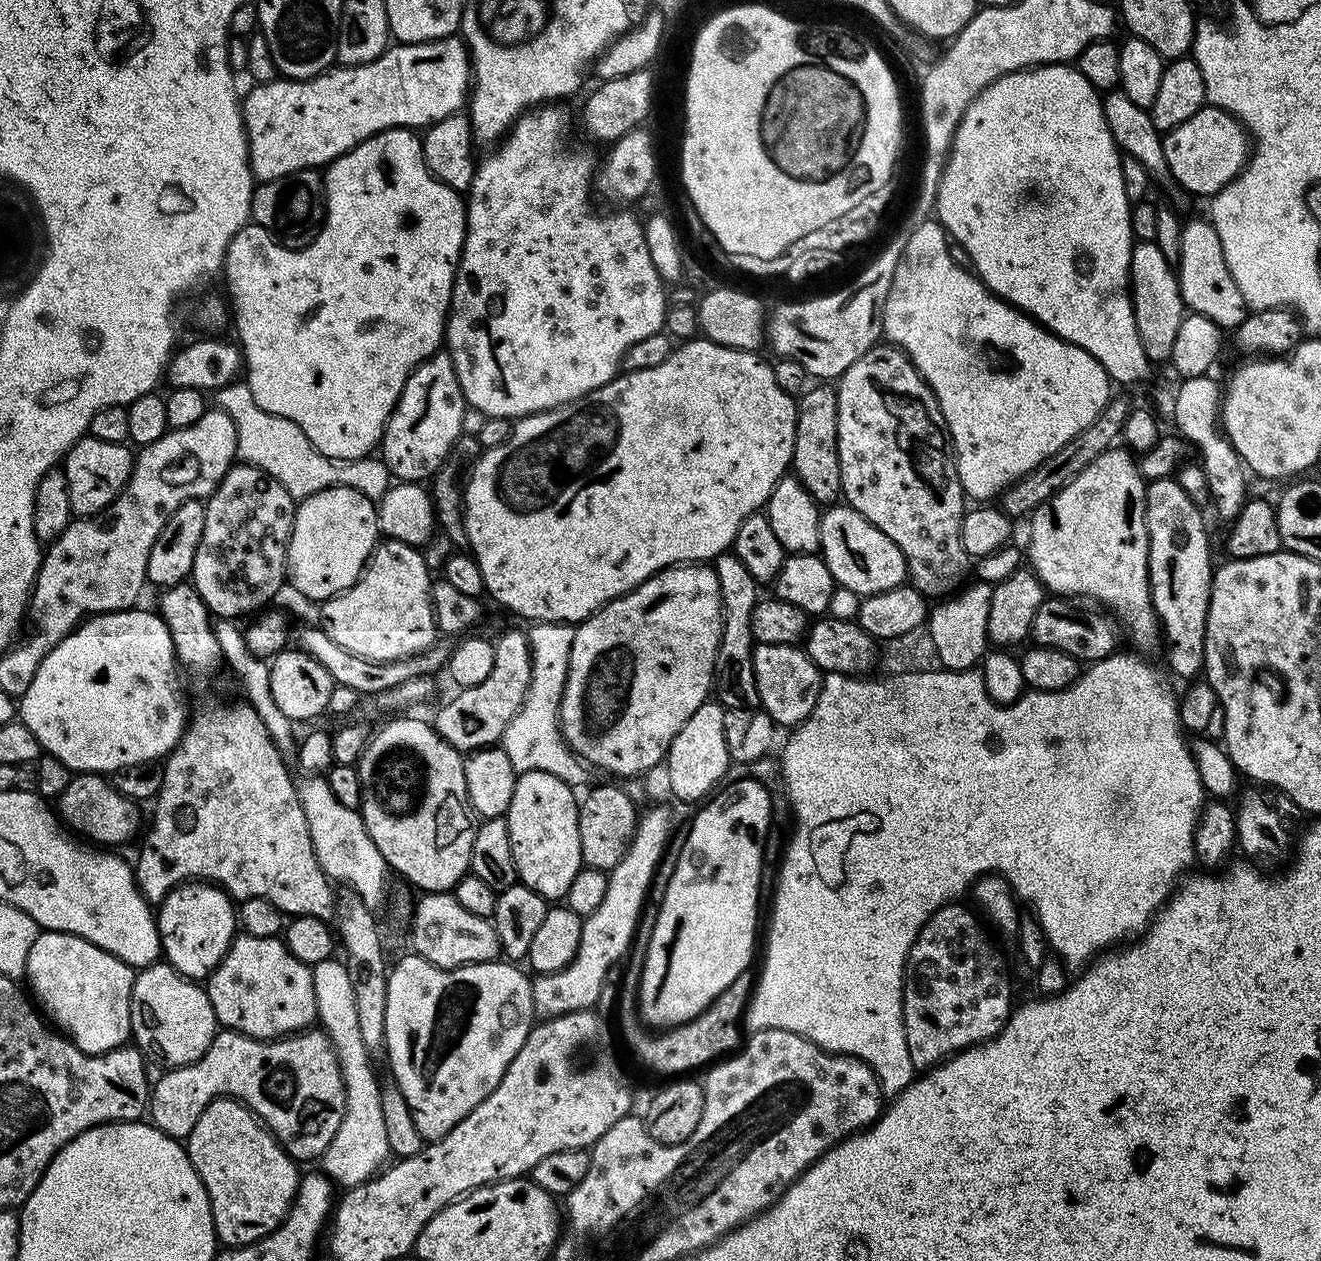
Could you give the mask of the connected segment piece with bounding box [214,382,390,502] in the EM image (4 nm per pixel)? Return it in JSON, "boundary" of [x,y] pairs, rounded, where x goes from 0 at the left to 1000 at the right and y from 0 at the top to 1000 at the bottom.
{"boundary":[[[187,304],[172,305],[163,312],[162,316],[163,323],[177,331],[181,364],[204,376],[204,379],[213,382],[222,397],[231,397],[232,393],[237,393],[248,387],[267,387],[285,398],[295,386],[295,375],[290,364],[285,362],[284,365],[284,361],[279,360],[270,365],[251,365],[239,356],[235,347],[232,347],[232,344],[229,344],[229,341],[223,338],[223,335],[198,325],[198,322],[192,319],[192,312],[189,312]]]}

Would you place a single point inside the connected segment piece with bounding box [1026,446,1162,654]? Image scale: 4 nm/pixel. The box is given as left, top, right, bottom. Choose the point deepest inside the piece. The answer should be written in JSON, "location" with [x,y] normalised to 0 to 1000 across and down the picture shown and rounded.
{"location":[826,427]}

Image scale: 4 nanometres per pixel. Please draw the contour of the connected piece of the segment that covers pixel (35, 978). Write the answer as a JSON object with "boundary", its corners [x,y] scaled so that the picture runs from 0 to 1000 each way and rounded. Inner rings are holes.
{"boundary":[[[31,738],[20,758],[20,777],[43,816],[67,837],[93,830],[99,822],[98,788],[102,770],[82,754],[51,739]]]}

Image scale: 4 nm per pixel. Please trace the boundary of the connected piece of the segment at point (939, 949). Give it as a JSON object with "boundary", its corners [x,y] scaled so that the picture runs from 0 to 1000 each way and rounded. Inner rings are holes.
{"boundary":[[[727,715],[715,717],[702,729],[701,734],[696,736],[684,768],[684,816],[689,842],[693,849],[705,849],[729,831],[737,831],[751,824],[766,805],[768,794],[763,768],[744,734],[739,730],[740,724],[728,718]]]}

